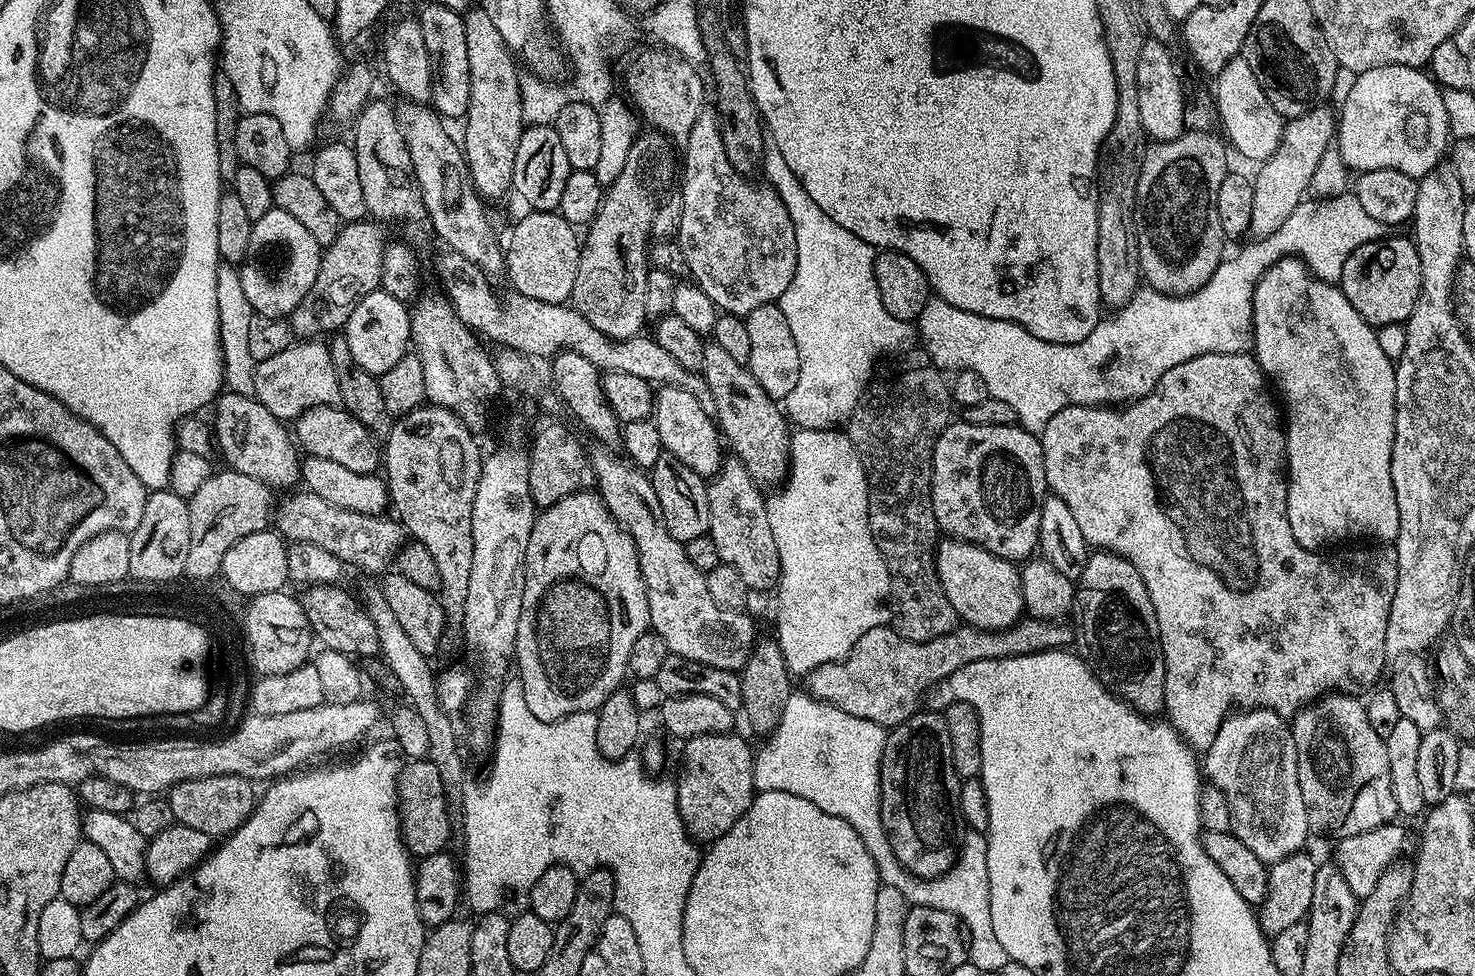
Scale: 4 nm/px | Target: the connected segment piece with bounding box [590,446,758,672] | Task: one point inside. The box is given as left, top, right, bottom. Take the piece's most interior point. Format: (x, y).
(693, 626)

